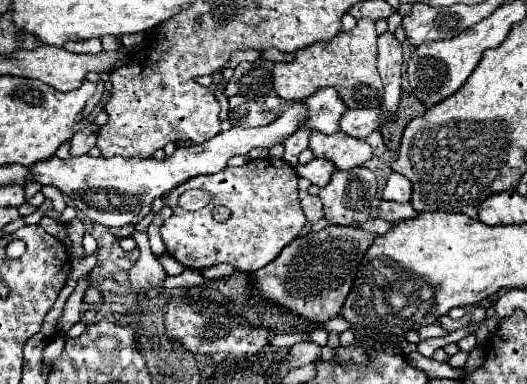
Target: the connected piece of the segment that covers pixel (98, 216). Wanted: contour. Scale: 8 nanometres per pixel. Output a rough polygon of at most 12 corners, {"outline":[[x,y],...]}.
{"outline":[[232,127],[164,159],[50,157],[30,167],[104,227],[124,227],[176,185],[300,129]]}

